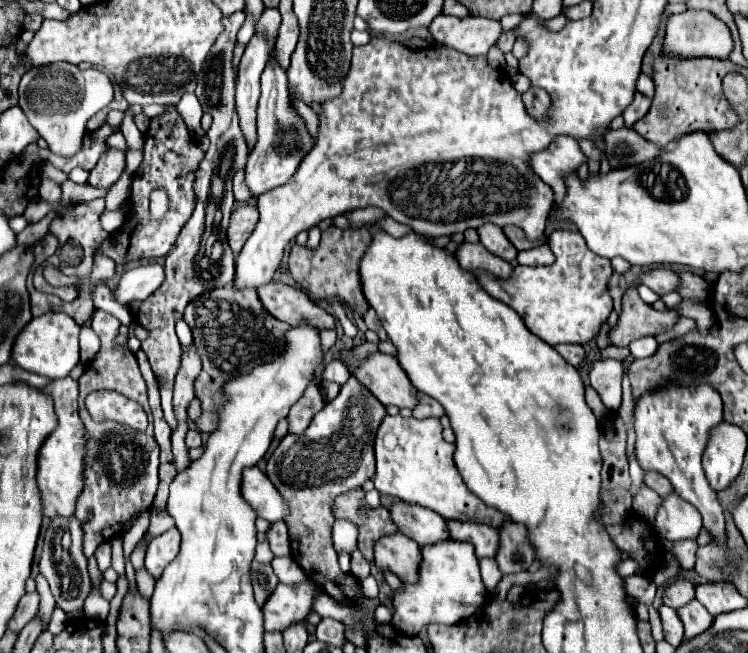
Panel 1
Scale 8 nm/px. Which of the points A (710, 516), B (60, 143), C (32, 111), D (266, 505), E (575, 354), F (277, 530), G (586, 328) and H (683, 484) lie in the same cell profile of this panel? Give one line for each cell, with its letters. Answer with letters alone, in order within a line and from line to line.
A H
B C
D
E
F
G

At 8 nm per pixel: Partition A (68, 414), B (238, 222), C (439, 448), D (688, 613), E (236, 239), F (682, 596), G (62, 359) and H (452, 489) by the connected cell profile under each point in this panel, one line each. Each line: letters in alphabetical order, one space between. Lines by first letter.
A
B E
C H
D
F
G

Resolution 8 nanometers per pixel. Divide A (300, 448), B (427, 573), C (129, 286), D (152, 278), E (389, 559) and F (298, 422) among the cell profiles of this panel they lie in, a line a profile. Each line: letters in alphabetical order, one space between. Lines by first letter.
A
B
C D
E
F

